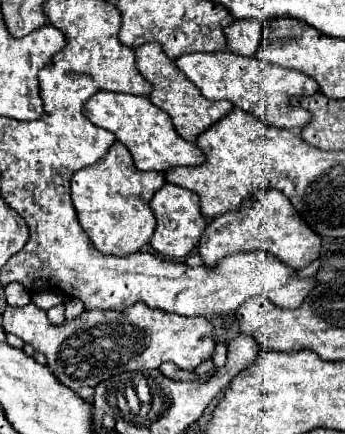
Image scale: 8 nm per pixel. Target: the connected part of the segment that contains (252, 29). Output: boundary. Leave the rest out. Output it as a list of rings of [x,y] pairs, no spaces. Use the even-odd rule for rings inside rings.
[[[240,19],[226,27],[226,39],[230,41],[230,51],[238,55],[256,55],[264,39],[264,21]]]

